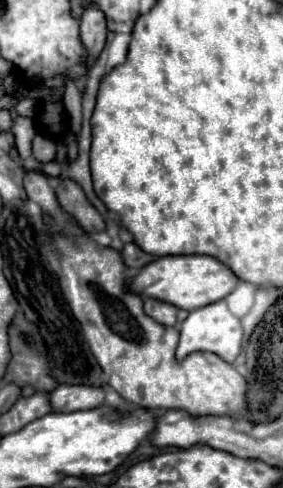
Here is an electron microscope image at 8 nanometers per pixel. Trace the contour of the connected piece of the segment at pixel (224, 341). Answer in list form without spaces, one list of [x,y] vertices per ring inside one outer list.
[[[225,300],[207,304],[203,308],[197,308],[193,312],[189,312],[189,316],[181,322],[179,326],[179,344],[177,344],[177,352],[175,358],[183,360],[187,358],[191,352],[213,352],[219,358],[223,358],[225,362],[235,362],[235,358],[239,356],[243,346],[243,328],[237,316],[233,316],[225,304]]]

